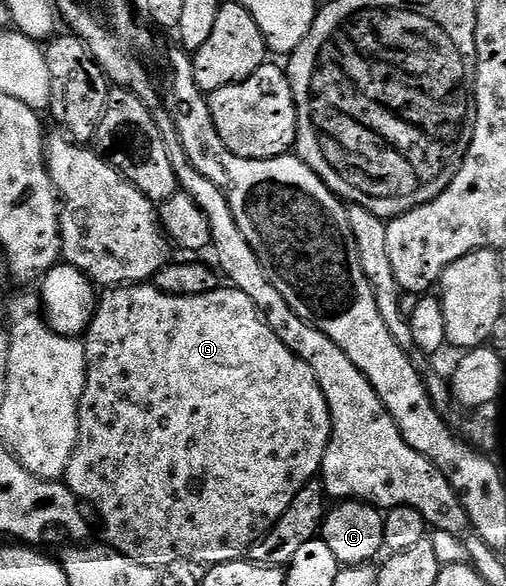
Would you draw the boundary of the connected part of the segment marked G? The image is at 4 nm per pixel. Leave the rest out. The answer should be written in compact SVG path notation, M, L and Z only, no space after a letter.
M154 284L104 289L95 313L91 315L91 325L85 331L83 347L87 353L85 392L79 405L79 435L69 460L65 485L74 497L86 505L88 502L99 513L103 534L107 537L106 545L129 556L129 560L165 568L177 560L213 567L220 562L242 559L260 538L274 528L277 520L285 516L289 504L297 500L297 492L301 492L305 484L316 481L322 471L323 457L331 439L331 417L325 392L321 392L321 384L317 384L317 376L313 376L313 368L277 340L277 332L265 324L261 312L257 312L253 300L249 300L245 292L220 288L201 296L173 296L161 292Z

